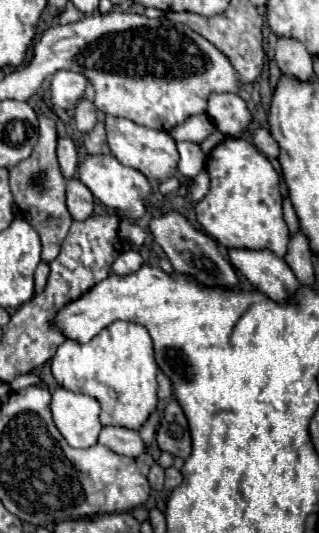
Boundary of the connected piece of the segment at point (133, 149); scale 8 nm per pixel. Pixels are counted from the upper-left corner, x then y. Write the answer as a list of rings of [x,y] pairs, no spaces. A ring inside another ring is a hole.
[[[106,116],[104,126],[108,136],[108,146],[122,164],[136,168],[146,178],[154,178],[154,180],[166,180],[166,178],[178,176],[178,150],[176,150],[176,142],[170,138],[168,132],[138,126],[130,120],[114,118],[114,116]]]

